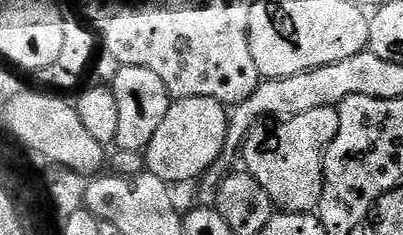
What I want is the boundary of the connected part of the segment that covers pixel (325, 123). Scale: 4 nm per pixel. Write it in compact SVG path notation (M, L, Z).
M334 106L313 108L313 112L301 112L301 116L293 116L276 121L274 124L257 125L251 130L241 147L242 165L248 174L269 192L269 200L280 210L289 214L309 214L319 209L321 192L323 191L323 165L325 152L329 144L333 144L333 136L337 136L339 127L339 111Z

